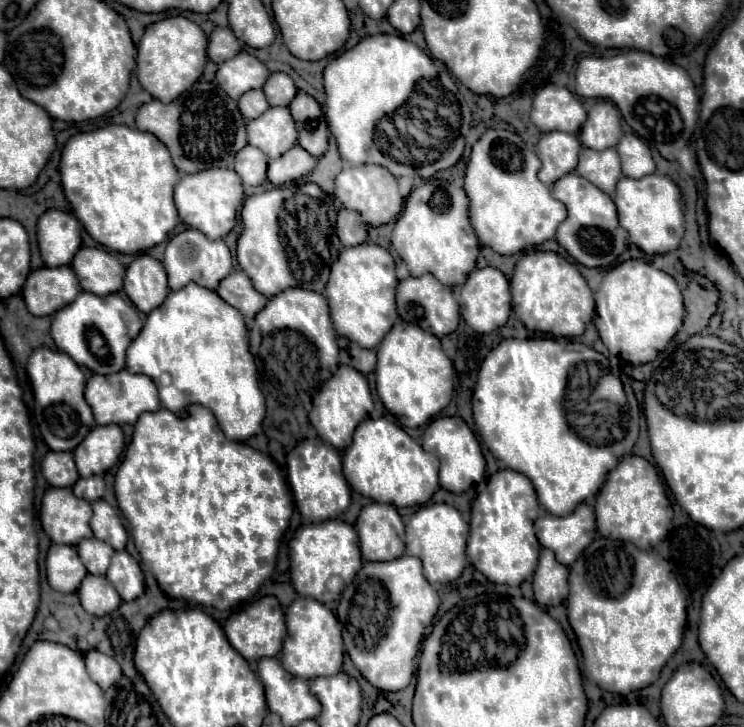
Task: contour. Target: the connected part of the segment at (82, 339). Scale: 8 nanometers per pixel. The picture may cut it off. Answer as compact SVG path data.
M81 292L71 304L55 314L51 338L55 340L57 348L69 354L79 366L85 366L97 374L113 374L125 368L125 350L139 334L141 326L143 322L137 314L137 308L119 294L97 296L91 292Z

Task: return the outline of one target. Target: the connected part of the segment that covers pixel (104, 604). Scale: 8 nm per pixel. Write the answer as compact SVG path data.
M87 574L77 594L85 612L89 612L91 616L105 616L121 604L121 596L117 594L117 590L113 590L113 584L105 576Z

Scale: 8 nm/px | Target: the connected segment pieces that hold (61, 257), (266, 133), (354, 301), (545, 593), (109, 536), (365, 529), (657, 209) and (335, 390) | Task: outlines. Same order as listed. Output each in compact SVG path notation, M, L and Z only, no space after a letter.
M47 210L37 220L37 242L45 266L65 266L81 246L81 224L71 212Z
M273 106L259 118L247 120L247 140L269 158L279 158L293 148L297 144L297 130L289 108Z
M377 244L345 248L333 264L323 292L329 302L335 332L357 342L359 346L375 348L399 318L395 308L395 288L395 262L387 250Z
M541 550L539 564L533 576L535 602L541 606L559 606L567 598L569 570L555 560L551 550Z
M95 500L91 504L91 508L93 508L93 518L91 518L93 536L97 540L107 542L115 550L125 550L127 530L123 526L119 514L105 500Z
M371 502L361 508L355 528L359 534L359 548L365 560L385 562L403 554L405 542L401 536L401 516L395 506Z
M649 174L639 180L623 176L621 182L617 182L613 202L617 204L621 226L629 232L631 242L645 254L663 254L679 246L683 238L683 208L679 188L673 180L659 174Z
M339 366L339 370L321 386L319 394L313 398L313 410L309 414L309 420L319 436L325 438L325 442L335 446L337 450L345 450L351 446L353 430L361 420L369 416L369 410L373 410L373 398L367 378L351 366Z

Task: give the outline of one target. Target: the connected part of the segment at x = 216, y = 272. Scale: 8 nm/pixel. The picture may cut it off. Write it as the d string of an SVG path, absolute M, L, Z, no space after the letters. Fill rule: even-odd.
M189 228L169 240L169 244L165 248L163 266L167 270L171 290L179 290L183 286L187 286L189 282L195 282L195 284L209 288L209 290L217 290L221 278L225 278L231 272L233 258L231 258L227 244L223 242L223 238L209 240L203 232Z

